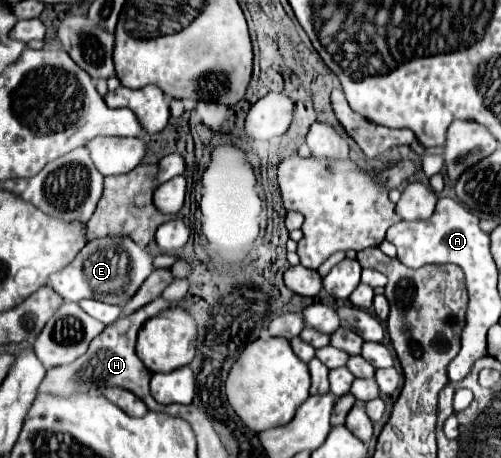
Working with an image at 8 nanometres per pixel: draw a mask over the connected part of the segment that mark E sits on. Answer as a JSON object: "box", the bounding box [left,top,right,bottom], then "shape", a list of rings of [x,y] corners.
{"box":[47,236,155,308],"shape":[[[105,236],[89,240],[81,248],[81,252],[73,258],[73,262],[69,262],[61,272],[51,274],[47,284],[67,302],[93,298],[123,308],[135,296],[135,292],[141,288],[141,284],[153,270],[155,270],[153,256],[149,254],[147,248],[139,246],[137,242],[125,236]]]}

